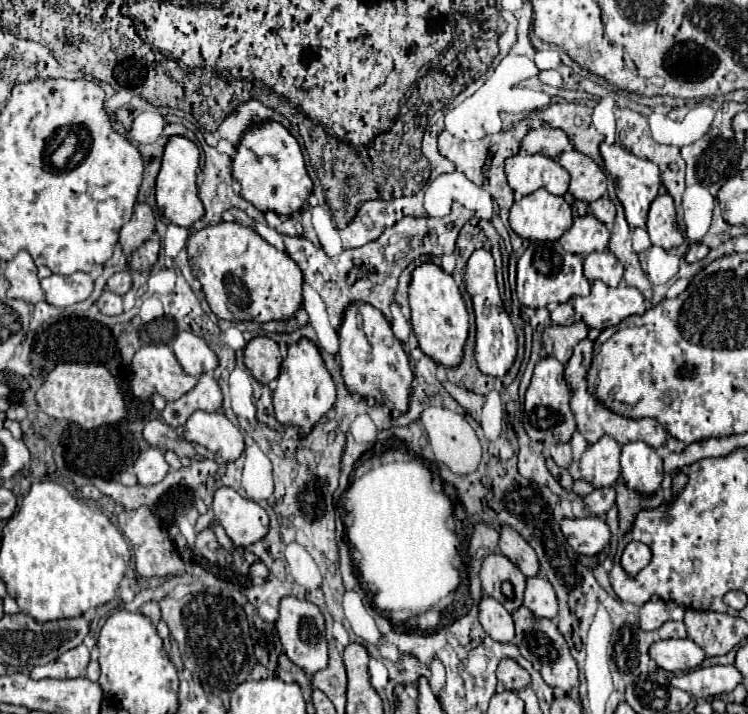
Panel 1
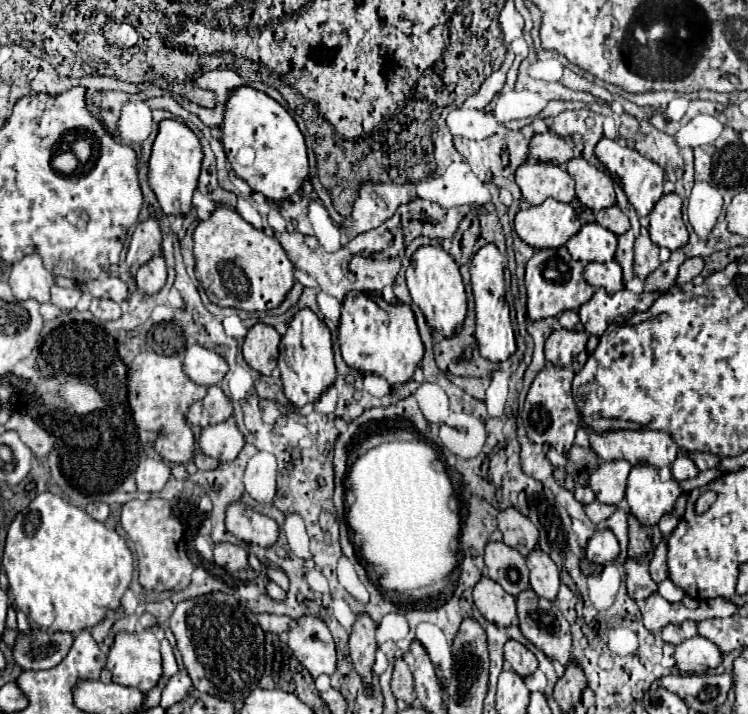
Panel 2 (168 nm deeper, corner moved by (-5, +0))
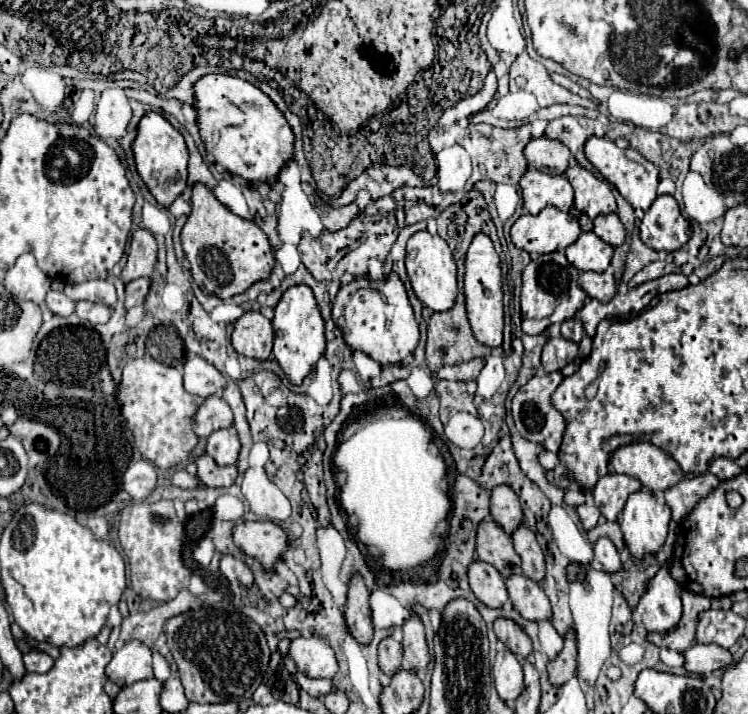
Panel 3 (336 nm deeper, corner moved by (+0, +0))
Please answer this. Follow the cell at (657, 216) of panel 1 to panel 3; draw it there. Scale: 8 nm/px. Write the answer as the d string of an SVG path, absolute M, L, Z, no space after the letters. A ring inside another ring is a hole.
M657 196L641 220L641 240L653 250L673 252L691 238L691 226L681 216L673 196Z

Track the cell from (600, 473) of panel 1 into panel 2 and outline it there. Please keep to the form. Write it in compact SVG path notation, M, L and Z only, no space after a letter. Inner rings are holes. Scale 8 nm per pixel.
M614 460L600 466L590 476L590 488L594 490L596 498L604 504L616 506L624 498L626 490L626 478L630 474L632 466L626 460Z

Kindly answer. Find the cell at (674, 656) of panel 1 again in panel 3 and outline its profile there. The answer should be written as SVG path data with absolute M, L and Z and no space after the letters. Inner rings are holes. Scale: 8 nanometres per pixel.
M693 644L683 652L685 670L691 674L709 674L731 664L731 654L717 644Z

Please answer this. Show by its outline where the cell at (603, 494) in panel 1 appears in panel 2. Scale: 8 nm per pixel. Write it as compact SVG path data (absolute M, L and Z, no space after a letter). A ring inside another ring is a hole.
M594 500L592 504L586 506L586 514L592 520L592 524L600 524L602 520L610 518L614 514L614 510L616 510L616 506L608 506L608 504L602 504L598 500Z

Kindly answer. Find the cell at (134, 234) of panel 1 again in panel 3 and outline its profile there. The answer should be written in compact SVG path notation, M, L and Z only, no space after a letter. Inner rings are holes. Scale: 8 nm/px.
M137 228L131 236L129 252L127 252L127 264L123 268L123 282L131 282L135 278L151 278L153 264L157 262L157 242L153 234L145 228Z

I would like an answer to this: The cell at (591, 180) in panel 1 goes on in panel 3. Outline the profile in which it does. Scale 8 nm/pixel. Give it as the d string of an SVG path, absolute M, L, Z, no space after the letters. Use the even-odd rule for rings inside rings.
M579 164L569 166L565 170L565 176L575 190L575 208L585 212L589 218L595 218L599 214L611 214L617 210L615 196L605 180L597 178Z

